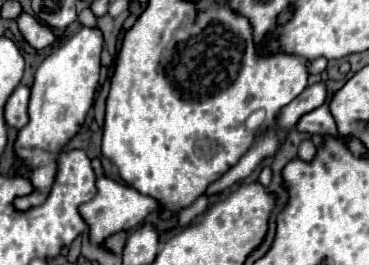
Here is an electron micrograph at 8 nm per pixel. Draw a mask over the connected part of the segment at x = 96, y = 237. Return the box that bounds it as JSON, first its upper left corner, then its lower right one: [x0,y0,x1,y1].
[81,158,159,243]

